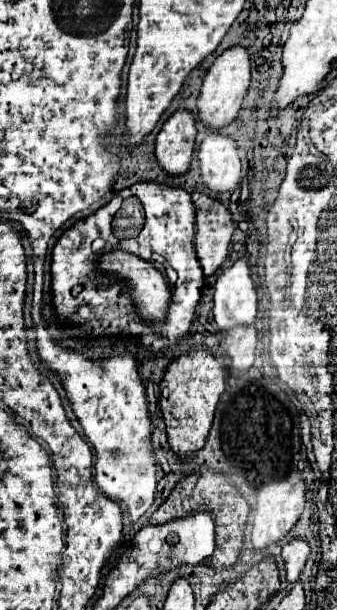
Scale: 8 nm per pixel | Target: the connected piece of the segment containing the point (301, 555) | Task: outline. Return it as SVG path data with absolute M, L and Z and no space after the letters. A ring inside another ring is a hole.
M292 537L284 549L282 549L282 559L284 559L284 565L286 565L286 579L290 583L298 581L300 579L300 571L306 563L310 555L310 545L304 537Z

